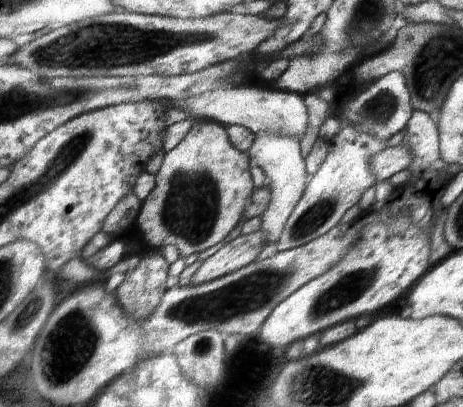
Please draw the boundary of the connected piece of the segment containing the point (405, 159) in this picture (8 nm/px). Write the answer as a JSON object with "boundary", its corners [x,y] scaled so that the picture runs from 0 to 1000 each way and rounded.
{"boundary":[[[866,351],[853,361],[836,361],[799,388],[799,423],[814,447],[840,440],[851,428],[881,413],[890,398],[890,373]]]}

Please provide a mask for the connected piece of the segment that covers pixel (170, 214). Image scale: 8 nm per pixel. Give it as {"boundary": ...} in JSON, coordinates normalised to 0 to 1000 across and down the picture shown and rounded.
{"boundary":[[[423,297],[393,349],[361,373],[337,459],[311,491],[296,548],[311,575],[311,604],[380,604],[397,634],[410,634],[484,595],[523,545],[531,491],[546,479],[540,405],[536,378],[501,354],[490,310]]]}

